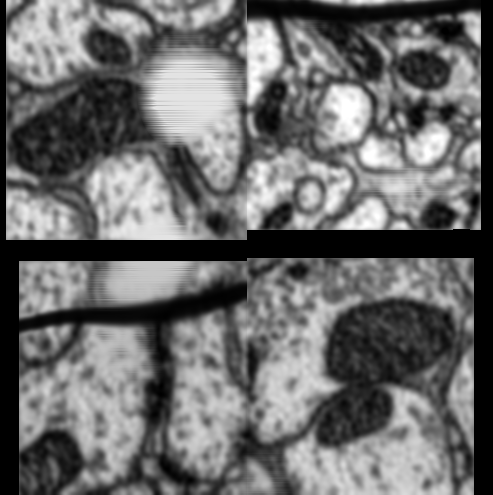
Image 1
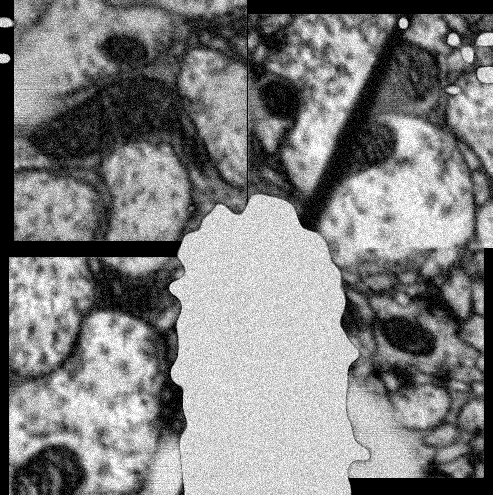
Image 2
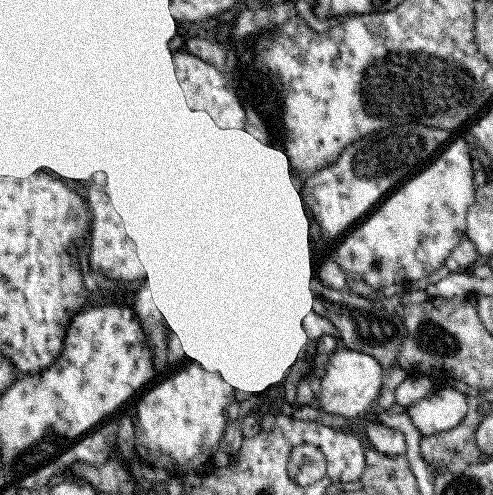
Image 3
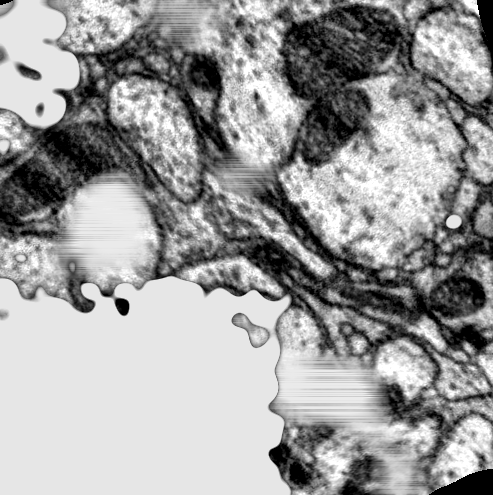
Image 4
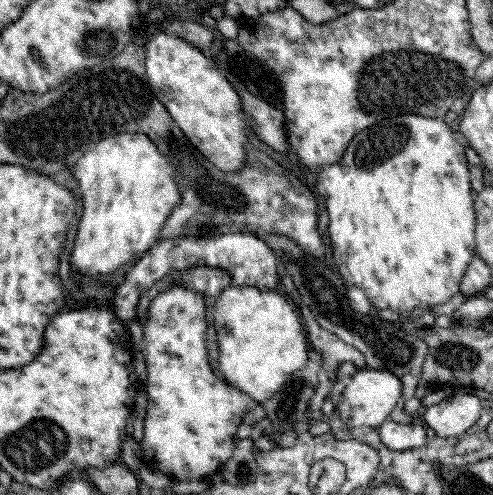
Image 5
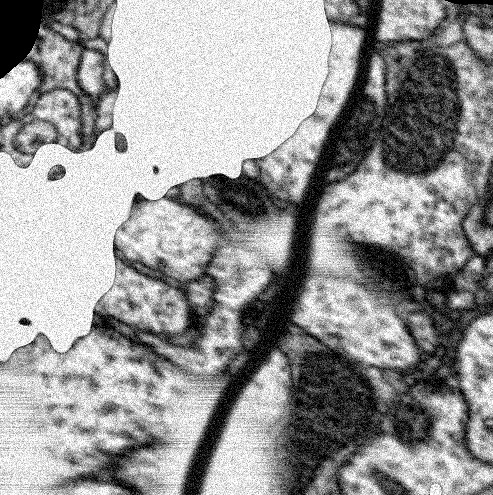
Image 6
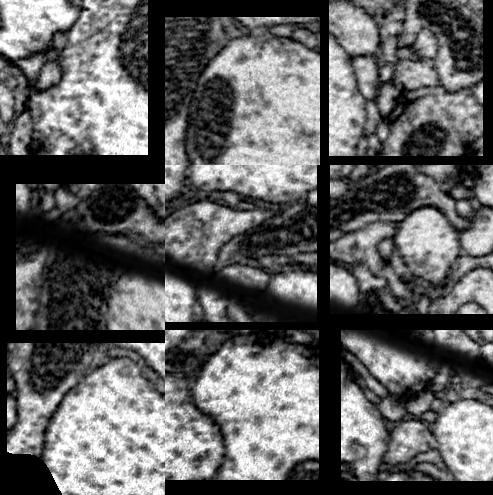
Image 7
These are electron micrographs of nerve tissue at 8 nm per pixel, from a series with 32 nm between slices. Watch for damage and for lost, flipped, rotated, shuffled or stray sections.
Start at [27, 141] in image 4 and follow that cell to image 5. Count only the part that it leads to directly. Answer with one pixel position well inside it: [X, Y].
[59, 35]

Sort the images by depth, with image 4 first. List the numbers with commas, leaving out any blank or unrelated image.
4, 2, 1, 7, 5, 6, 3

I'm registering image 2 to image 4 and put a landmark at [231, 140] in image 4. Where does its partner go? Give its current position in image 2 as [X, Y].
[292, 168]

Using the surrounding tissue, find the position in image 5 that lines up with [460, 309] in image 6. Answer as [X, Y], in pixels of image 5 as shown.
[223, 5]

